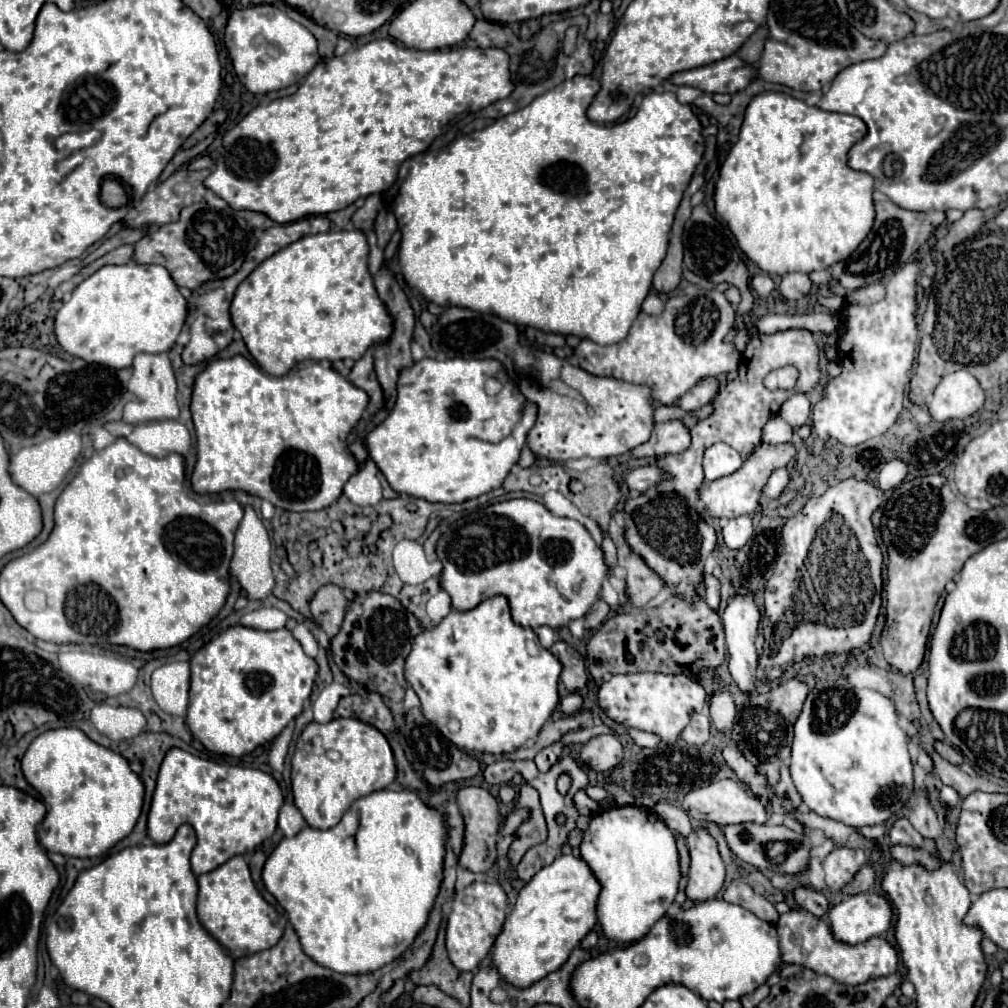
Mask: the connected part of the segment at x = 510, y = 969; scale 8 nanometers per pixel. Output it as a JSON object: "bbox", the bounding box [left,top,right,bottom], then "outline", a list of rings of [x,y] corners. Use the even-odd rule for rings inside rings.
{"bbox":[491,856,599,988],"outline":[[[557,856],[551,864],[543,866],[519,892],[515,906],[511,908],[511,914],[503,926],[503,932],[499,938],[495,938],[495,944],[491,948],[491,960],[499,976],[513,984],[515,988],[529,988],[537,980],[545,978],[547,974],[561,968],[561,964],[569,958],[571,950],[585,938],[585,934],[595,926],[597,922],[597,896],[599,896],[599,882],[589,870],[589,866],[575,856]]]}

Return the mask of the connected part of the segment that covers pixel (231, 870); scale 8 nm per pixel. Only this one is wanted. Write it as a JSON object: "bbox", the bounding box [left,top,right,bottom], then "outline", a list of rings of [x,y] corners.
{"bbox":[197,856,285,958],"outline":[[[235,856],[227,860],[223,866],[213,872],[201,874],[197,878],[199,896],[197,896],[197,916],[205,930],[229,950],[233,958],[243,958],[247,954],[255,954],[259,950],[267,950],[279,942],[285,928],[285,918],[277,914],[277,910],[263,900],[257,892],[249,866],[243,856]]]}

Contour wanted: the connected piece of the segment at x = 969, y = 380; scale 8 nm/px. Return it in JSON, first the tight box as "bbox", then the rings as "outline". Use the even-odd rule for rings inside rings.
{"bbox":[929,370,985,420],"outline":[[[965,370],[947,374],[933,392],[929,412],[933,420],[965,420],[981,410],[985,404],[985,392],[979,380]]]}

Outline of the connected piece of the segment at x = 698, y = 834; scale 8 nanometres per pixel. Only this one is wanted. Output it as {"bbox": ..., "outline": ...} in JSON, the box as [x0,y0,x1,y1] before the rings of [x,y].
{"bbox":[685,828,725,902],"outline":[[[695,828],[687,838],[691,868],[685,894],[693,902],[715,898],[725,882],[725,864],[719,856],[715,838],[705,828]]]}

